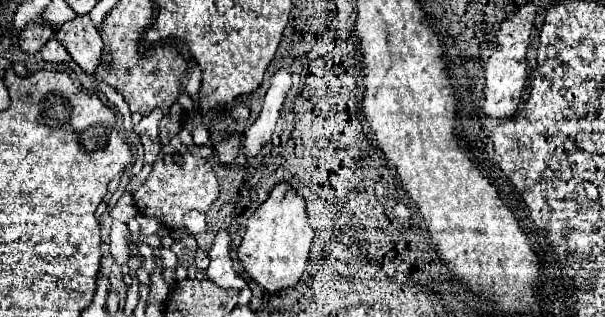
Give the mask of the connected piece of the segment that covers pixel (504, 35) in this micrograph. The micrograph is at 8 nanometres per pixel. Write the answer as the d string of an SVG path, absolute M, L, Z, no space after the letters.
M504 20L502 28L494 36L494 46L484 68L484 100L482 110L492 118L508 118L518 110L524 82L526 82L526 48L530 44L530 30L534 20Z

